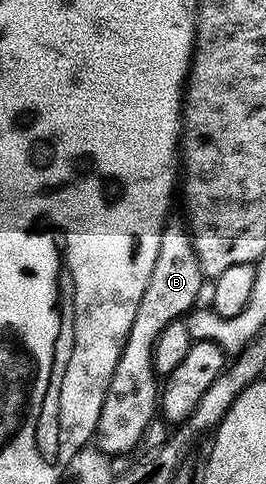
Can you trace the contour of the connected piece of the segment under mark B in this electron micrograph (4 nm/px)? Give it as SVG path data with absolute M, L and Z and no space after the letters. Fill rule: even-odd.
M170 223L163 230L159 242L159 258L155 258L155 270L151 270L151 278L147 281L147 290L143 290L143 299L139 302L139 310L135 310L135 322L131 322L131 330L127 334L127 342L119 354L119 362L115 366L115 374L111 374L111 382L107 386L107 394L103 398L103 406L99 410L99 422L95 433L95 445L101 452L117 458L120 452L129 452L137 443L146 439L146 432L155 421L159 412L159 377L153 368L153 351L157 345L159 334L171 322L182 319L202 298L201 287L207 284L207 277L201 271L201 263L193 249L193 237L188 227Z

